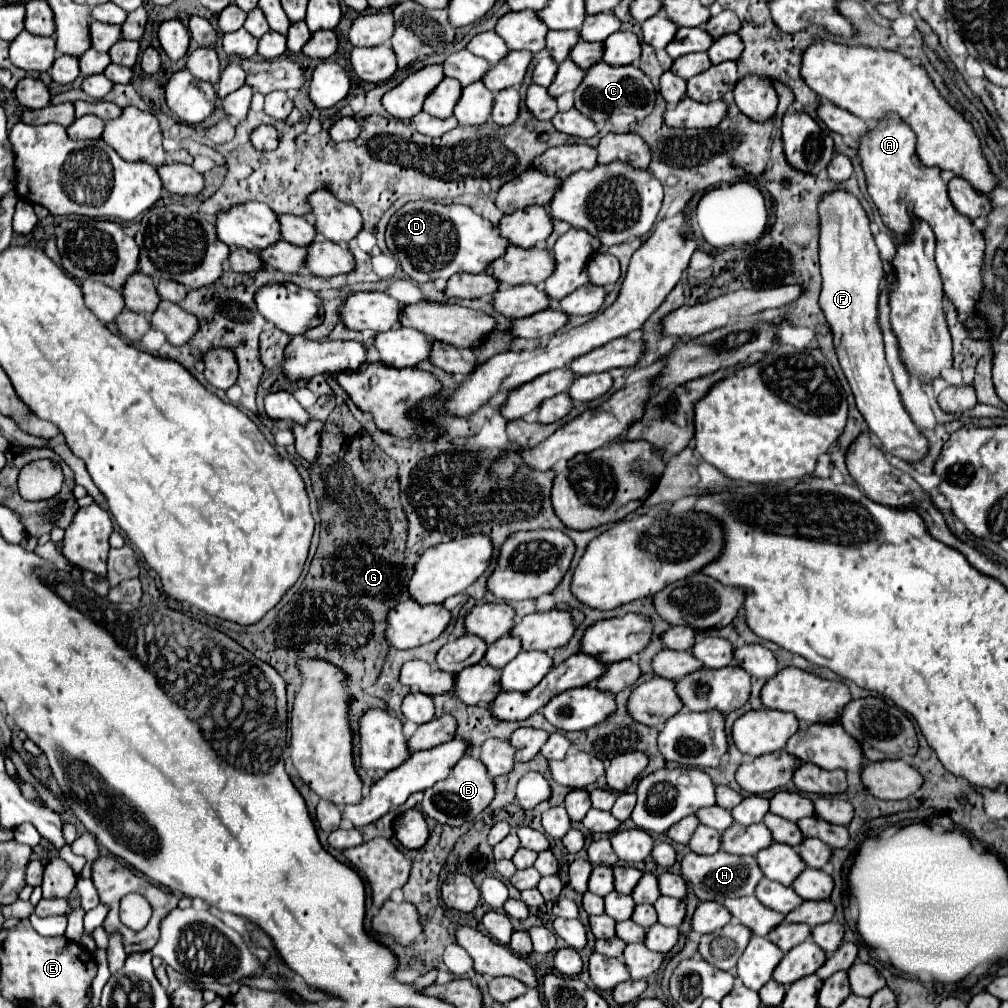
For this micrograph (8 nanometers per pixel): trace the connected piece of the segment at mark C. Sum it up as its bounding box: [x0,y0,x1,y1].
[575,62,657,126]

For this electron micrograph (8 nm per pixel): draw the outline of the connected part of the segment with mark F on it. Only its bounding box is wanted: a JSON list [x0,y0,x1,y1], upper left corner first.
[819,190,927,462]

